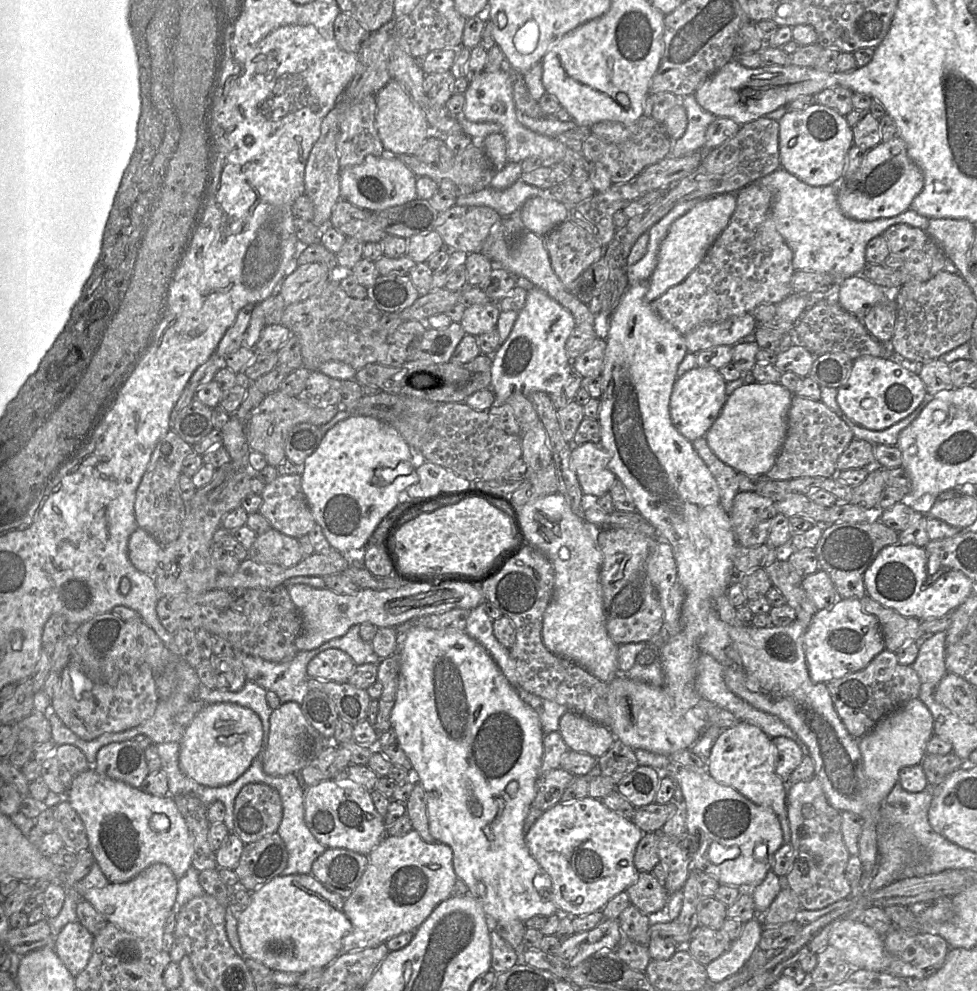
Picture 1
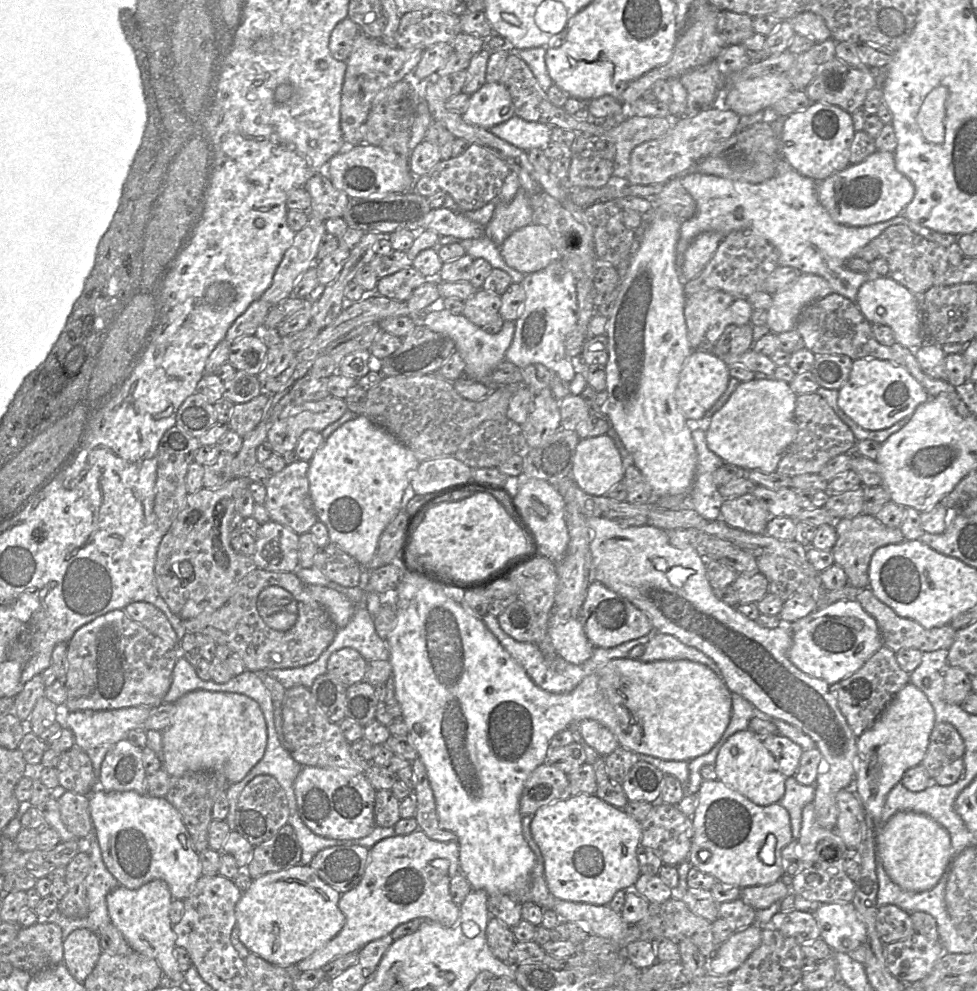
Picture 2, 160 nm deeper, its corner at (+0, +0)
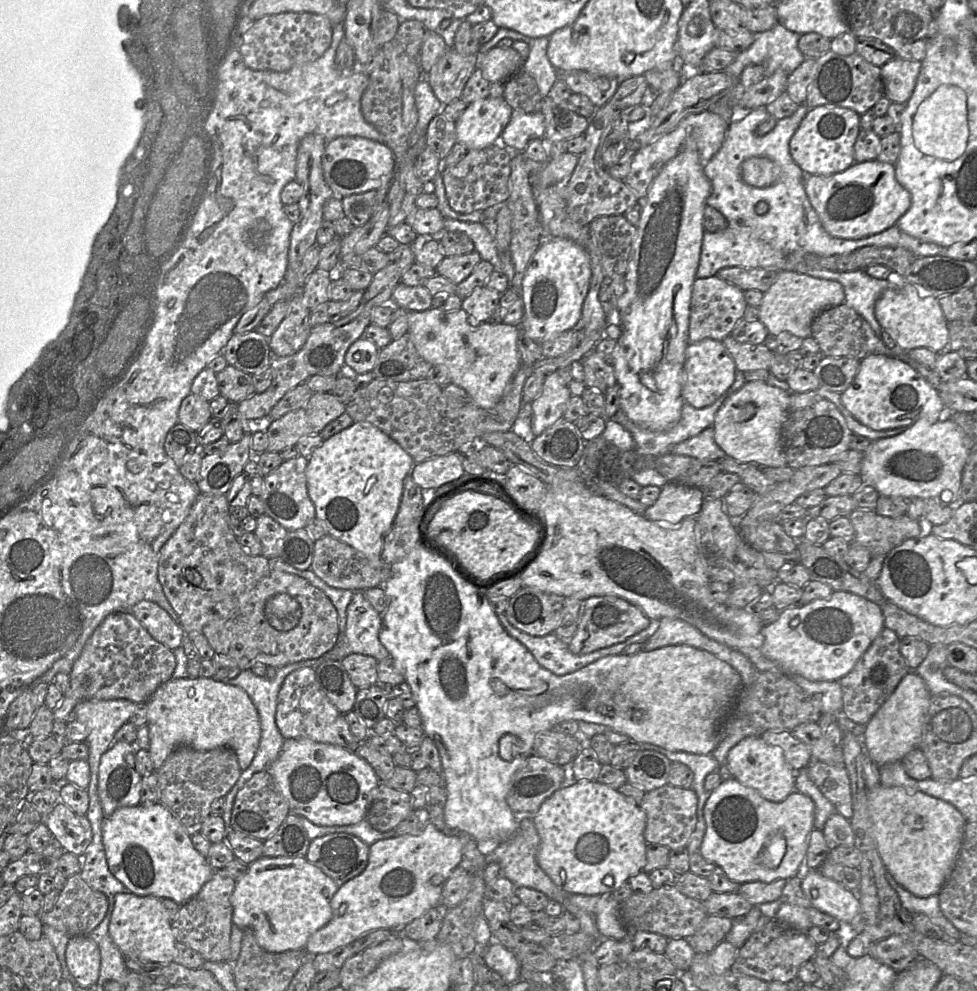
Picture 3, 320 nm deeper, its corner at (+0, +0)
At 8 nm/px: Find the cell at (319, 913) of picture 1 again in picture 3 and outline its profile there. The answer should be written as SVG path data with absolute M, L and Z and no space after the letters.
M261 856L248 865L246 874L236 882L235 889L231 896L232 922L242 930L250 928L254 932L259 946L267 952L281 953L288 950L305 949L309 937L332 919L331 900L338 888L339 886L332 878L327 876L320 868L311 864L306 857L291 858Z

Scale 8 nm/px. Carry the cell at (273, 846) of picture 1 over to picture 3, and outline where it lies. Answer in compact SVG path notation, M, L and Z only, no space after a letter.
M290 813L278 830L264 841L263 856L305 857L310 842L301 822L301 816Z

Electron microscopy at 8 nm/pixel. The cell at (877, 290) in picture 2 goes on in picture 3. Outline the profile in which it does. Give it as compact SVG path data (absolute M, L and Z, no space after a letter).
M905 283L886 289L877 299L874 312L881 328L893 338L899 349L928 348L936 353L945 351L949 341L948 322L938 298L928 295L922 287Z

